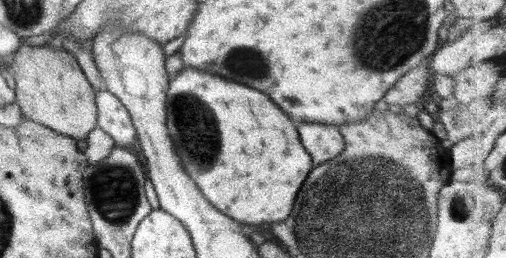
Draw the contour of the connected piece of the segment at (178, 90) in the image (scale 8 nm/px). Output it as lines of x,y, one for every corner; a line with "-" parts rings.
184,65
169,81
166,127
184,171
218,211
250,225
273,224
290,215
312,161
292,121
270,97

